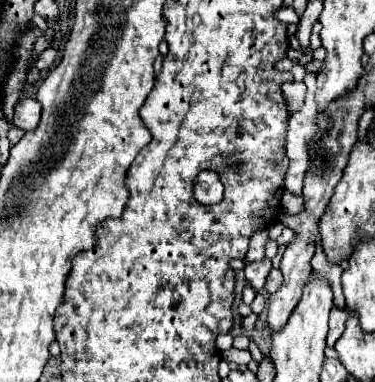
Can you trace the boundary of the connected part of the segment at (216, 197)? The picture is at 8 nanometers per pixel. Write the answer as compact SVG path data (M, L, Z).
M201 171L195 179L193 195L201 205L219 203L223 197L223 185L219 181L219 175L215 171Z

